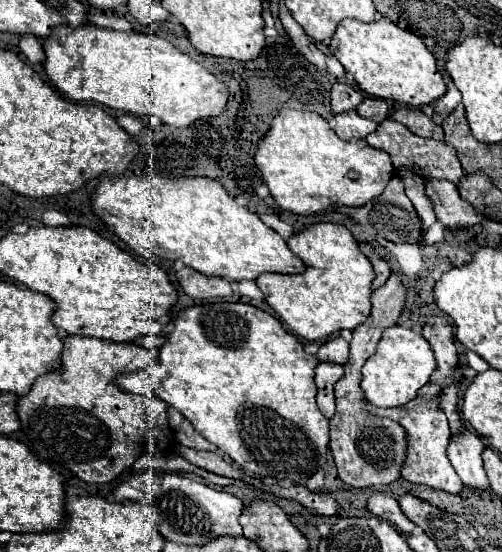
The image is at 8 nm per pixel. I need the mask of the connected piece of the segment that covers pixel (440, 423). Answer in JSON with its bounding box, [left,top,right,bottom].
[363,383,463,495]

